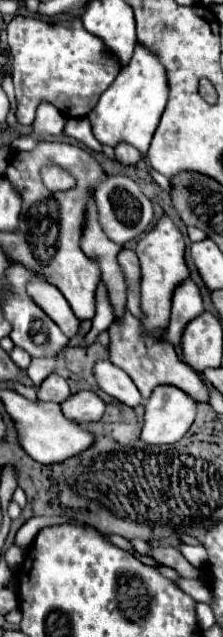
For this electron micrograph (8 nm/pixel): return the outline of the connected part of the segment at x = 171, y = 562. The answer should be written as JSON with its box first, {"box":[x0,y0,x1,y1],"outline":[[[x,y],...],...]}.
{"box":[150,545,198,579],"outline":[[[152,545],[150,557],[152,557],[158,565],[164,565],[164,567],[174,569],[180,577],[186,577],[186,579],[196,579],[196,577],[198,577],[198,569],[192,567],[192,565],[182,557],[182,553],[180,553],[176,547]]]}

